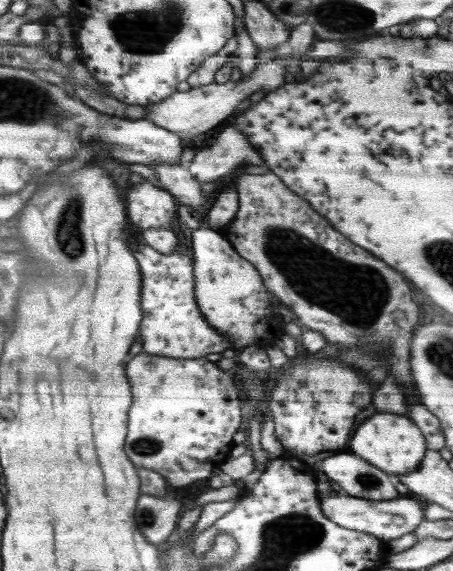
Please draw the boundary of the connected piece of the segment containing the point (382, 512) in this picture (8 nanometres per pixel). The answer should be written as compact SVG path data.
M317 470L315 474L323 474L323 478L318 478L321 490L321 511L326 517L329 517L329 520L335 521L343 528L371 533L373 536L389 541L414 532L417 526L423 522L423 504L417 502L417 497L414 495L397 496L391 500L359 500L355 496L335 492L338 489L329 481L322 470Z

